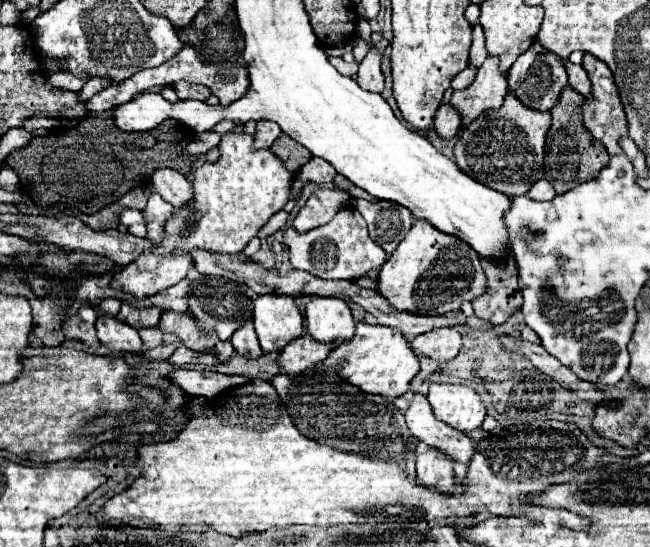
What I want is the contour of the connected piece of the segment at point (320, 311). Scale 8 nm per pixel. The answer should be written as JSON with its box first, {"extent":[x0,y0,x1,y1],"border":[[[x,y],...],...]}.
{"extent":[307,297,355,341],"border":[[[317,297],[307,309],[307,331],[317,341],[345,341],[355,333],[355,319],[349,305],[339,297]]]}

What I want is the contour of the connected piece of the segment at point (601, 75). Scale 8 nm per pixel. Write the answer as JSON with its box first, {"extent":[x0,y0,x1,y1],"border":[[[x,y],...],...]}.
{"extent":[583,53,627,155],"border":[[[585,53],[583,67],[585,67],[585,71],[587,71],[587,75],[589,75],[591,83],[593,83],[593,97],[583,105],[585,127],[591,131],[591,135],[595,135],[595,139],[599,139],[605,145],[609,155],[621,153],[619,139],[623,135],[627,135],[627,117],[625,117],[625,111],[623,111],[623,103],[619,99],[619,91],[615,87],[611,69],[601,59],[595,59],[591,53]]]}

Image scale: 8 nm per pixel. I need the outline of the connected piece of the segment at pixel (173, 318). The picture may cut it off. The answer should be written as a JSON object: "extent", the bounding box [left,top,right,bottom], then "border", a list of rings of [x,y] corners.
{"extent":[159,309,233,361],"border":[[[171,309],[163,311],[159,329],[177,333],[177,337],[183,341],[185,347],[189,347],[193,351],[201,351],[201,353],[213,353],[219,357],[219,361],[227,361],[233,353],[231,341],[221,341],[215,333],[201,331],[199,323],[195,321],[195,317],[189,311],[185,311],[185,313],[177,313]]]}

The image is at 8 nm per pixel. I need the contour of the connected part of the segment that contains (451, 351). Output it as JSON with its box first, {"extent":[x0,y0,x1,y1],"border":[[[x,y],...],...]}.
{"extent":[411,327,461,361],"border":[[[441,327],[423,333],[411,341],[417,355],[427,355],[437,361],[449,361],[457,357],[461,349],[461,333],[455,327]]]}

